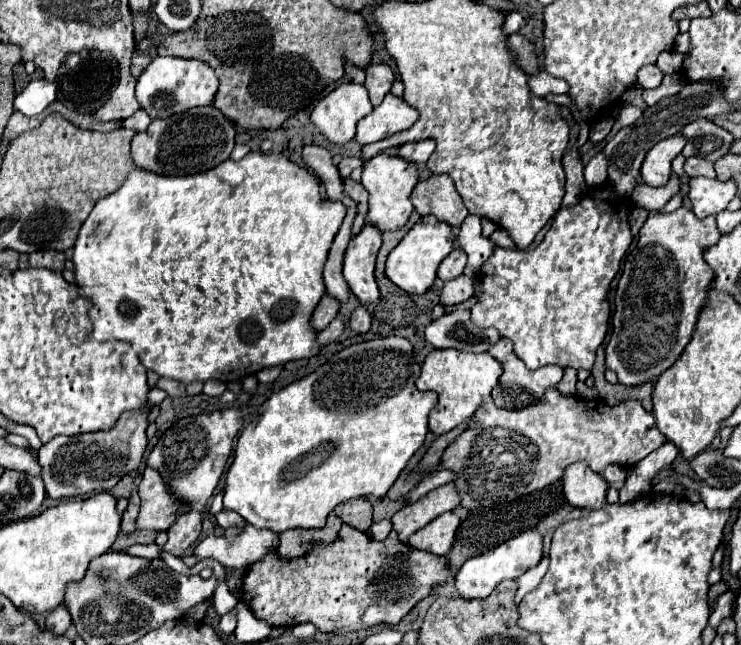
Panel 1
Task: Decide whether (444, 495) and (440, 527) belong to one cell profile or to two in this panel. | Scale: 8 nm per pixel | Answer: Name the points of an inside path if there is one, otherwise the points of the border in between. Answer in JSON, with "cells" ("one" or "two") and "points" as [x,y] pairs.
{"cells":"two","points":[[408,543],[408,539],[415,532],[421,531],[421,528],[435,520],[437,516],[450,511],[457,511]]}

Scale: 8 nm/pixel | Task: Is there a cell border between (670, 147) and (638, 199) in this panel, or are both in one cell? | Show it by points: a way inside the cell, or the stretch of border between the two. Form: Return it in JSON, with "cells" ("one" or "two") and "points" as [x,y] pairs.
{"cells":"two","points":[[645,184],[654,187],[664,186],[669,181],[669,178],[671,177],[672,173]]}

